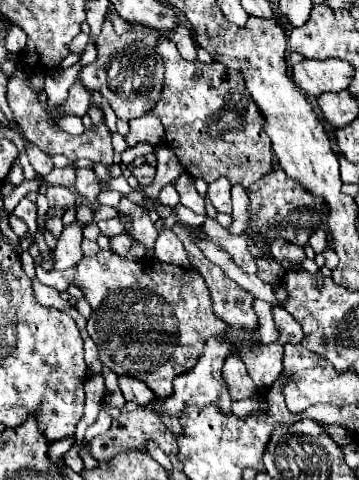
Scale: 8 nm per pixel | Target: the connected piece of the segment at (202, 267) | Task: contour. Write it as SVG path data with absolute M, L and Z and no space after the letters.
M173 226L173 232L175 232L177 238L183 242L185 250L187 250L187 254L189 254L191 266L205 278L205 284L207 284L207 288L209 288L209 292L211 292L211 300L213 300L213 312L215 312L223 322L227 322L231 328L247 328L247 330L253 330L253 328L257 326L257 314L255 314L255 310L253 310L253 296L251 296L247 290L239 288L237 282L233 282L233 280L221 270L221 266L213 264L213 262L199 250L199 246L197 246L195 240L189 236L189 232L187 232L185 226Z

